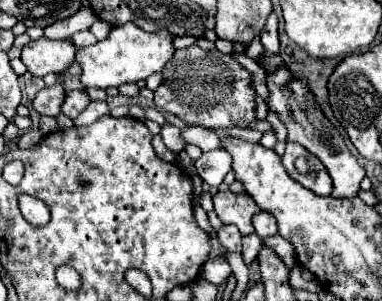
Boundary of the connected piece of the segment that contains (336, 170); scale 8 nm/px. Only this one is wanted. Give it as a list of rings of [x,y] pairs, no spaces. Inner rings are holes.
[[[277,69],[277,73],[267,75],[267,85],[269,85],[269,107],[273,111],[279,113],[281,121],[287,127],[287,141],[295,141],[299,145],[303,145],[307,151],[311,151],[329,171],[331,179],[333,179],[333,193],[331,197],[357,197],[359,195],[359,185],[365,177],[365,169],[357,163],[357,159],[351,155],[351,151],[347,149],[341,133],[329,123],[329,119],[321,113],[315,97],[309,93],[307,85],[301,83],[299,79],[295,79],[293,71],[289,69]],[[281,83],[289,83],[291,95],[285,97],[281,93]]]

